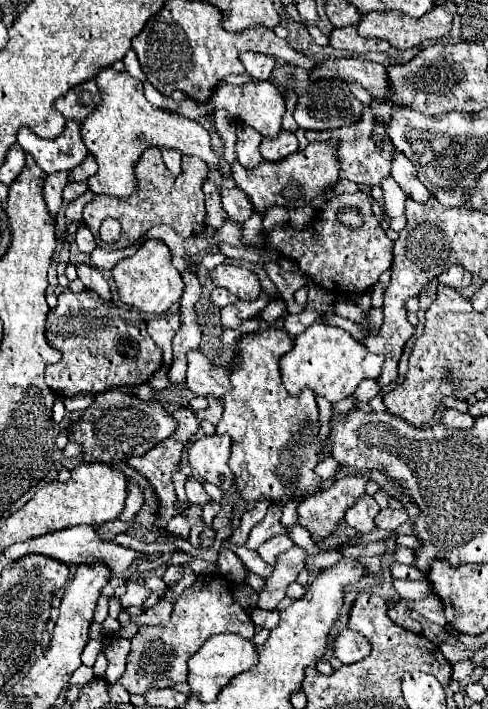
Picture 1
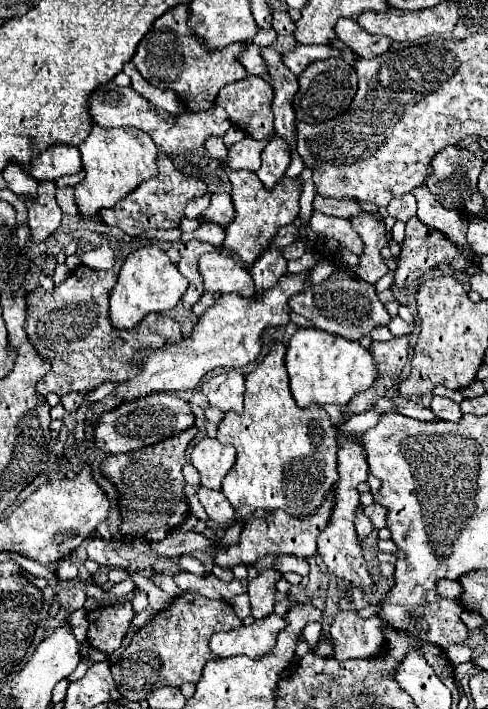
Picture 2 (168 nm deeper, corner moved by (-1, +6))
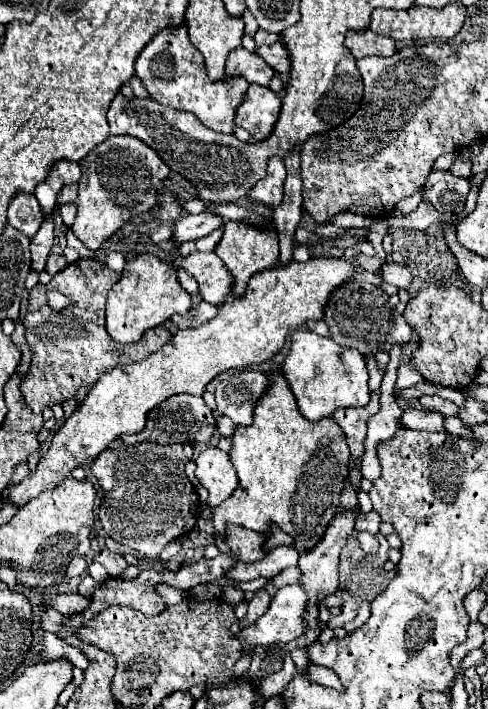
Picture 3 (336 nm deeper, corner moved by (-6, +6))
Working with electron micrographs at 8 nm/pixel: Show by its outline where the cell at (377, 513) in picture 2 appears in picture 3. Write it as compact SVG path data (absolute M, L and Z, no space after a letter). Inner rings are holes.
M370 511L370 513L360 513L354 527L356 527L356 531L370 531L372 535L376 535L380 523L382 523L380 515L376 511Z

